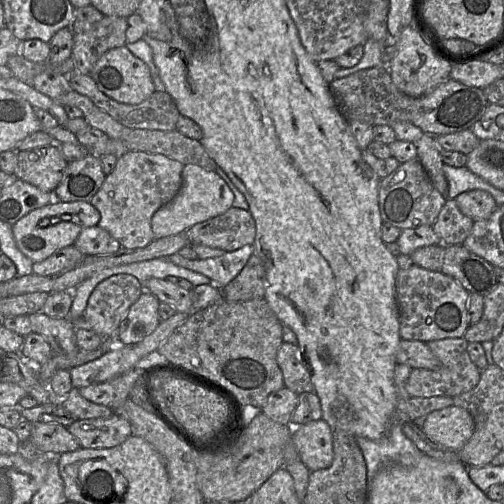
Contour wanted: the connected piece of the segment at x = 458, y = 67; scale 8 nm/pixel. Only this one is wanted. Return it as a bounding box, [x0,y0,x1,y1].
[449,60,502,89]

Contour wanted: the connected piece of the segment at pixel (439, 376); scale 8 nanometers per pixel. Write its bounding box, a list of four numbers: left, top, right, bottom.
[406,338,481,397]

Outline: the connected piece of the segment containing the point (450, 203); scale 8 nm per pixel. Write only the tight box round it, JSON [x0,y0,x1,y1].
[432,199,474,245]

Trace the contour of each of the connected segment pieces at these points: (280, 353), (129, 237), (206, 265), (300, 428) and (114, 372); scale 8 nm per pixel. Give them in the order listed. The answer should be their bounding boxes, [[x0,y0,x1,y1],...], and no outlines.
[[277,342,314,394],[89,150,184,248],[160,244,254,288],[291,419,334,471],[69,345,128,388]]

